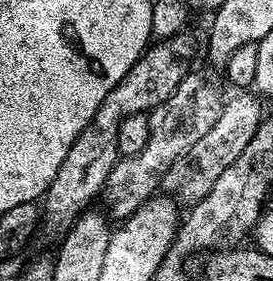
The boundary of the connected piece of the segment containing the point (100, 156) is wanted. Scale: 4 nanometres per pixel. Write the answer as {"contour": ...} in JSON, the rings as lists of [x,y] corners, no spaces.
{"contour":[[[181,31],[175,37],[168,37],[149,44],[144,54],[134,63],[134,67],[130,67],[130,71],[126,71],[126,75],[116,84],[114,91],[110,91],[110,95],[106,95],[106,99],[102,99],[98,111],[94,111],[94,119],[90,119],[90,123],[86,123],[84,130],[74,139],[74,147],[70,147],[70,151],[66,151],[66,159],[62,159],[62,167],[58,167],[58,175],[54,175],[52,186],[42,198],[42,233],[45,233],[52,243],[59,242],[60,238],[65,237],[72,224],[91,206],[88,204],[95,197],[97,200],[101,196],[110,171],[122,156],[118,147],[118,127],[122,123],[122,119],[139,113],[151,113],[153,109],[166,103],[166,99],[170,99],[170,95],[174,95],[178,83],[182,83],[182,79],[186,79],[186,75],[193,72],[192,60],[196,57],[196,45],[186,34],[187,32]]]}

